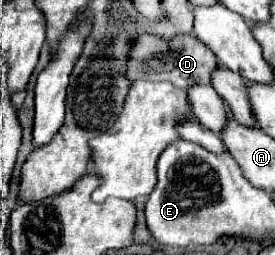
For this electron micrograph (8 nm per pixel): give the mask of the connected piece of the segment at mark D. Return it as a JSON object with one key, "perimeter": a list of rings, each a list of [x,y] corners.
{"perimeter":[[[141,33],[133,43],[129,69],[125,75],[131,81],[135,81],[135,79],[171,81],[173,85],[177,85],[181,89],[189,89],[191,85],[211,83],[211,69],[215,69],[215,65],[217,65],[215,55],[193,35],[187,35],[185,39],[175,37],[175,41],[163,41],[163,37]]]}

